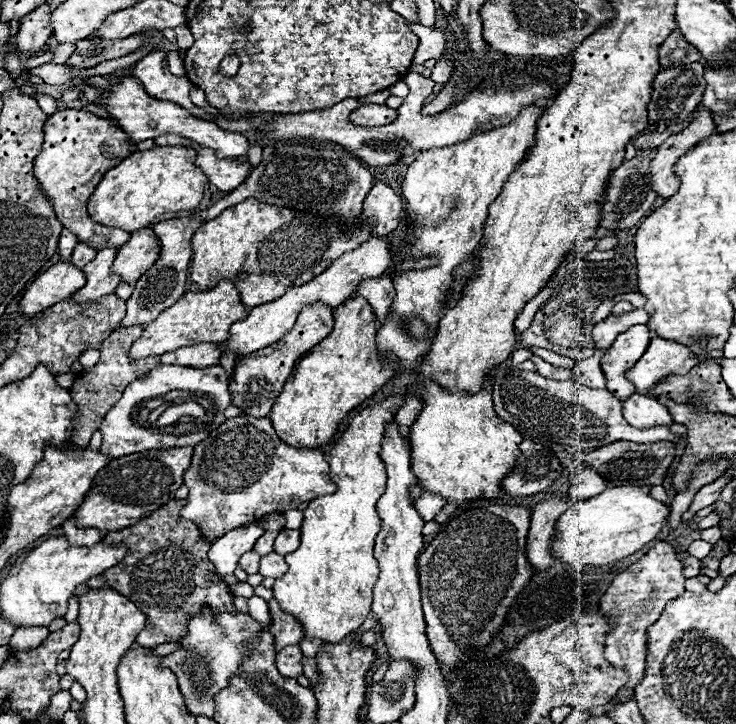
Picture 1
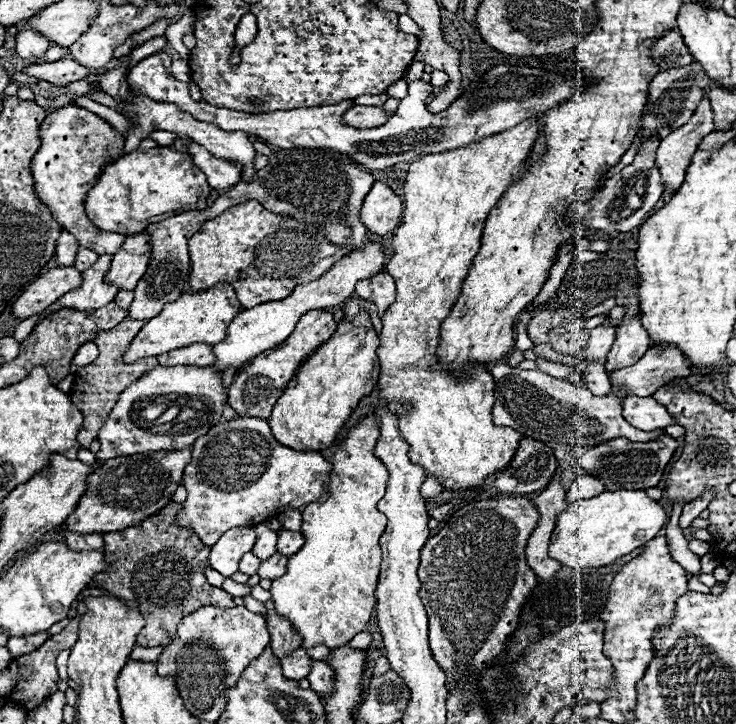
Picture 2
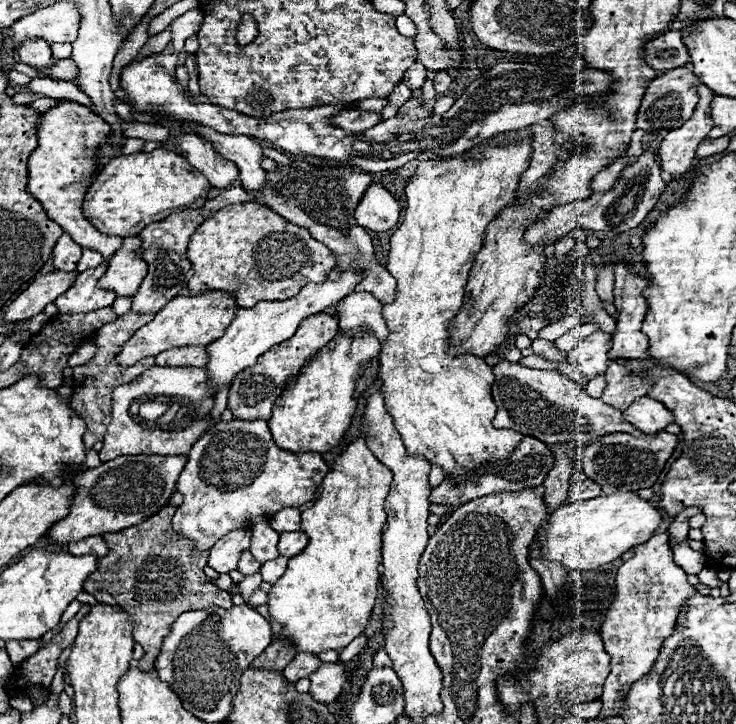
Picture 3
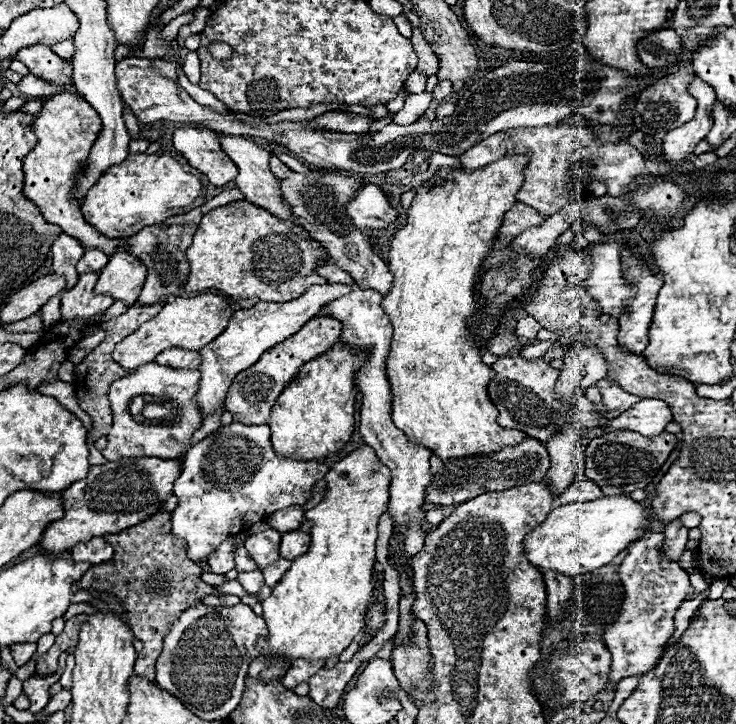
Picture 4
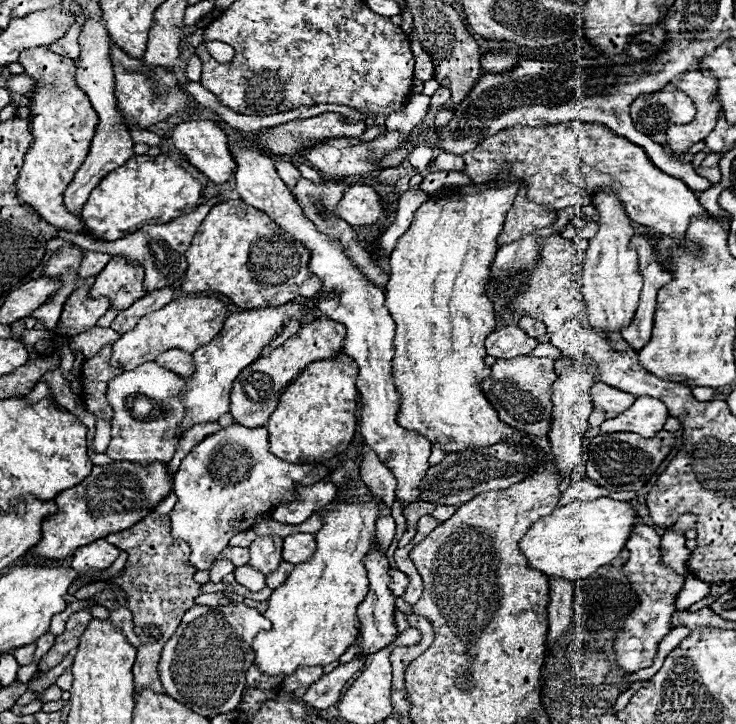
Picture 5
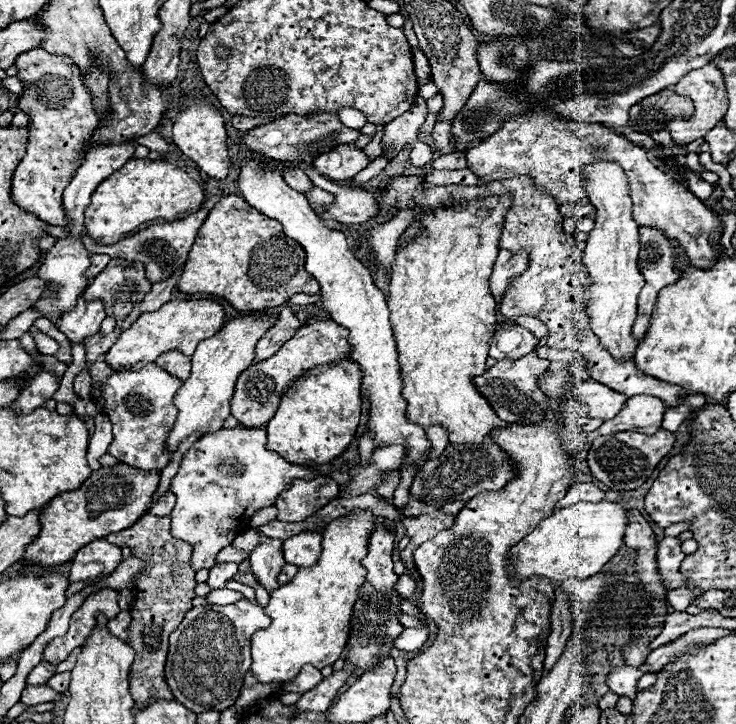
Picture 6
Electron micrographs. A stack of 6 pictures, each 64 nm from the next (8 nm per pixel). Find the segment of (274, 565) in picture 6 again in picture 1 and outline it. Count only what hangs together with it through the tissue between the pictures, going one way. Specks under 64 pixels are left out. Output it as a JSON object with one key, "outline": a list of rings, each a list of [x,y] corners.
{"outline":[[[264,532],[258,542],[254,544],[254,550],[260,554],[260,556],[266,556],[272,552],[272,546],[274,546],[274,540],[276,540],[278,532]]]}

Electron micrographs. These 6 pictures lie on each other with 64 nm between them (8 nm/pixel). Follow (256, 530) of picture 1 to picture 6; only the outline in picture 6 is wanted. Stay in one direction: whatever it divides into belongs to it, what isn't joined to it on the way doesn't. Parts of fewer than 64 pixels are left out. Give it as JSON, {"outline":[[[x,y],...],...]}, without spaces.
{"outline":[[[226,562],[226,564],[216,564],[214,568],[210,568],[208,584],[210,584],[214,590],[224,588],[226,580],[232,578],[236,572],[238,572],[238,564],[230,564],[230,562]]]}

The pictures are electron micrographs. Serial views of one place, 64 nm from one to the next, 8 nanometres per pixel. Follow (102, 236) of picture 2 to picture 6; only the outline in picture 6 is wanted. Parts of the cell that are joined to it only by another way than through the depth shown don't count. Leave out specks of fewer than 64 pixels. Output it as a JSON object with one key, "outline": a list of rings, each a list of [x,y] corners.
{"outline":[[[44,48],[22,52],[16,60],[18,78],[24,80],[24,94],[18,110],[30,116],[28,150],[16,168],[12,180],[14,202],[52,226],[68,226],[70,218],[62,208],[62,190],[72,180],[76,168],[84,162],[84,144],[92,138],[98,126],[98,114],[92,108],[92,98],[82,86],[80,70],[66,56],[54,56]]]}

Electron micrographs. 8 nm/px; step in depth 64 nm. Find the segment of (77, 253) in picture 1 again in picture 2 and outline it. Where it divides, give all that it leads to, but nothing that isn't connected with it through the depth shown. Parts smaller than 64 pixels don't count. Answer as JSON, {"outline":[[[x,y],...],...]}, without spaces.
{"outline":[[[80,246],[78,248],[78,252],[76,252],[76,262],[74,262],[74,268],[78,268],[80,272],[88,266],[88,264],[94,264],[94,260],[98,258],[98,254],[96,252],[92,252],[92,250],[86,250],[84,246]]]}

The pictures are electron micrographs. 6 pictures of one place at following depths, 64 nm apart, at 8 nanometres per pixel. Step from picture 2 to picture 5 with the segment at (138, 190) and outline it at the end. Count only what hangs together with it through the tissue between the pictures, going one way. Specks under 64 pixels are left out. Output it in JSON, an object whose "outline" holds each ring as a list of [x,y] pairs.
{"outline":[[[166,154],[160,156],[132,156],[126,164],[104,176],[90,192],[82,208],[82,220],[96,234],[98,240],[118,240],[140,230],[144,224],[170,222],[180,210],[194,210],[202,204],[202,182],[192,174],[198,172],[184,162],[176,162]]]}

